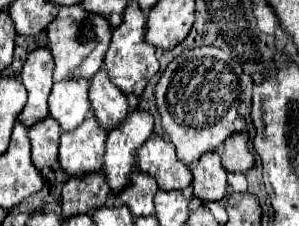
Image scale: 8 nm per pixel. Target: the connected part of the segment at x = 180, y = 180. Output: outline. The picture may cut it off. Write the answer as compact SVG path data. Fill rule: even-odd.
M161 135L149 137L137 151L137 167L157 179L159 189L185 189L191 183L189 167L177 159L175 147Z

